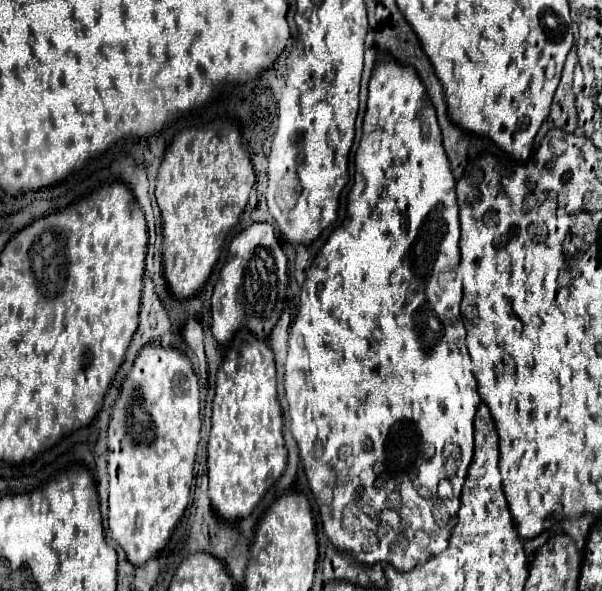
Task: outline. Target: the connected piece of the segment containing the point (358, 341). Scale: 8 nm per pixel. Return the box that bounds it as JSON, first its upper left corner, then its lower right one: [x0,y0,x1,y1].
[284,55,480,571]

